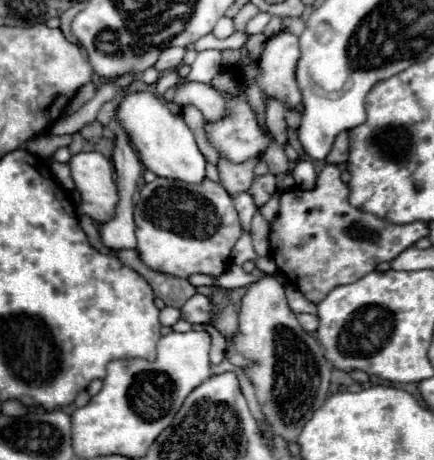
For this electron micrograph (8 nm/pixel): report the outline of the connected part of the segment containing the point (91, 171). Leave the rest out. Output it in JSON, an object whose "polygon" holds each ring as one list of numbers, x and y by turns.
{"polygon":[[100,152,72,154,70,176,80,192,78,214,88,214,94,222,104,222,114,214,118,192,114,182,114,166]]}

